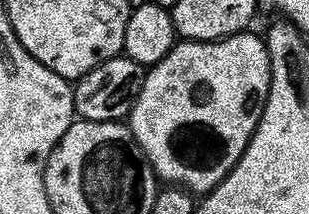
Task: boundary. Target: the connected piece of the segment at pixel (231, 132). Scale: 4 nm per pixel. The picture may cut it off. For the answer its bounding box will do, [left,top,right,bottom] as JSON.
[129,33,271,196]

